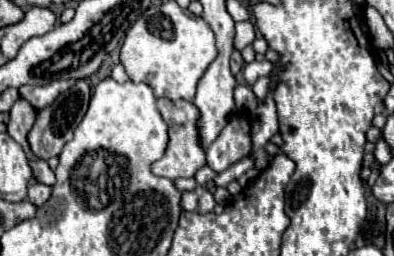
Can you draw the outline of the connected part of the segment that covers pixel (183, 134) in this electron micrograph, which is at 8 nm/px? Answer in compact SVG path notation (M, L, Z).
M160 98L158 100L158 110L164 118L164 122L168 124L168 134L170 134L170 142L168 148L164 152L164 156L152 164L152 172L156 176L164 176L168 180L176 180L176 178L194 178L194 174L206 164L206 152L200 146L200 134L198 134L198 126L200 126L200 110L186 100L168 100L168 98Z

